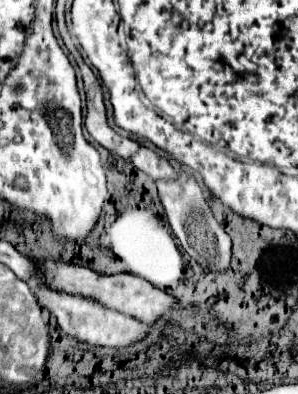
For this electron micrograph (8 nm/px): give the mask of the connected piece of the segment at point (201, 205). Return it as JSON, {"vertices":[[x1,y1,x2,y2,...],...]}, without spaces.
{"vertices":[[181,174,173,182,163,182,163,180,157,182,157,188,159,188,159,198,163,202,167,220,171,224,171,230,179,238,183,250,203,268,209,268,211,272,225,272,231,260,231,252,229,252,231,238,223,230,223,226,213,218,211,208,203,198,203,190,199,188,199,184,193,178]]}

